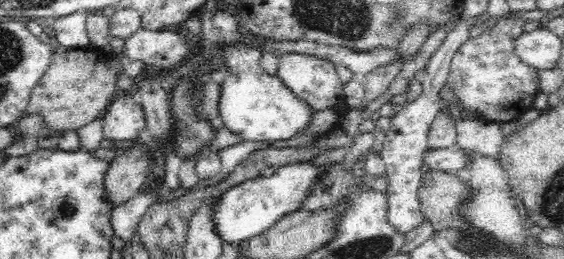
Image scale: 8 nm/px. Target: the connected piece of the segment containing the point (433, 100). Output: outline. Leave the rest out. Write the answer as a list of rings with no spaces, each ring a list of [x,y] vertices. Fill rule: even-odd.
[[[475,17],[460,19],[460,23],[447,33],[442,44],[431,55],[428,64],[414,73],[414,78],[419,80],[422,85],[421,95],[414,102],[407,103],[390,123],[390,130],[386,135],[384,148],[381,150],[382,160],[385,162],[385,175],[389,182],[385,191],[388,202],[387,220],[392,228],[398,230],[400,234],[404,234],[404,237],[409,232],[416,230],[424,219],[419,204],[418,188],[424,175],[421,169],[424,164],[423,151],[427,149],[428,131],[439,110],[443,108],[438,93],[447,84],[453,55],[462,43],[471,38],[469,30],[477,20]]]

